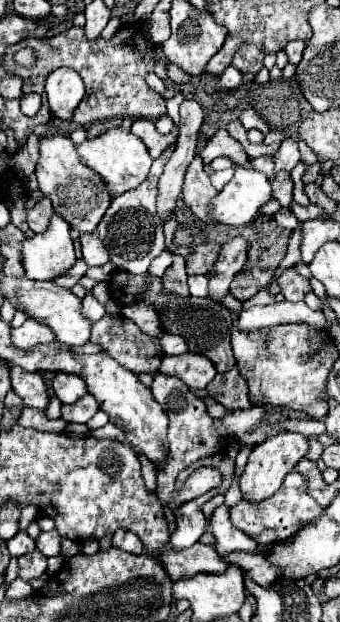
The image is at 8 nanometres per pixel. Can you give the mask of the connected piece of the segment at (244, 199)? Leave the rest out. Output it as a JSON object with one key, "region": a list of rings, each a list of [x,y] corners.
{"region":[[[237,167],[233,179],[211,201],[209,217],[221,225],[241,227],[259,213],[259,205],[267,203],[271,195],[273,189],[265,173]]]}

